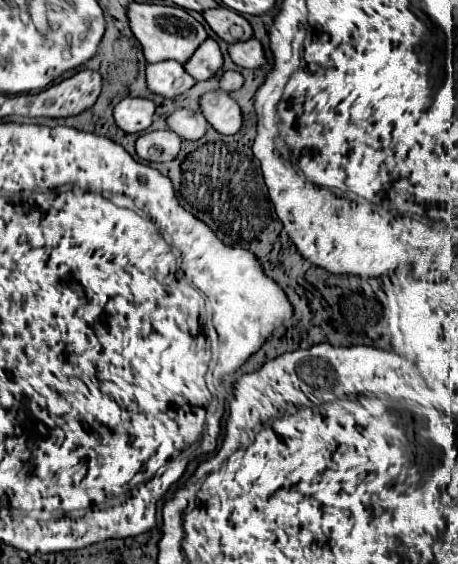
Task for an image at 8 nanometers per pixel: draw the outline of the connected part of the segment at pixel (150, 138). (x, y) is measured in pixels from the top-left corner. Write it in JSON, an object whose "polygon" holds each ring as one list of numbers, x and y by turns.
{"polygon":[[168,129,150,131,136,139,136,155,144,161,172,161,180,151,180,137]]}

